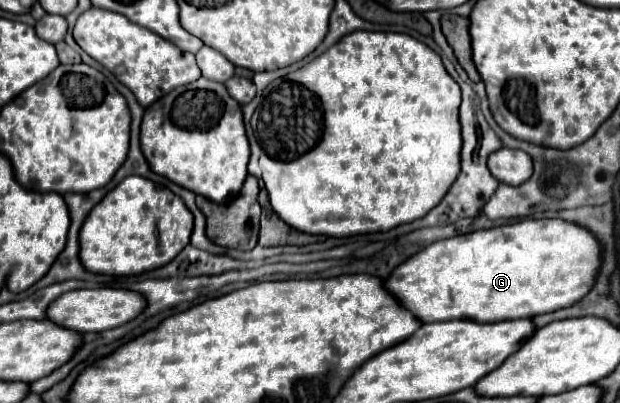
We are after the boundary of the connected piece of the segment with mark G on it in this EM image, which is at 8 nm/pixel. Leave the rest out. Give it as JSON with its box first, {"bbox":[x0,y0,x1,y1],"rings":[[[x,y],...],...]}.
{"bbox":[384,219,600,323],"rings":[[[526,219],[526,221],[512,223],[512,225],[494,227],[494,229],[488,229],[488,231],[472,231],[472,233],[458,235],[458,237],[452,237],[452,239],[436,241],[434,245],[428,245],[420,253],[412,255],[404,263],[400,263],[390,273],[390,277],[386,277],[384,289],[388,293],[394,293],[396,299],[400,299],[400,305],[408,313],[416,315],[422,323],[430,323],[430,321],[450,321],[450,319],[472,319],[472,321],[482,321],[482,323],[506,321],[506,319],[532,319],[534,315],[550,313],[550,311],[568,307],[568,305],[576,303],[580,297],[584,297],[588,293],[588,289],[592,287],[592,283],[594,283],[594,275],[596,275],[598,267],[600,267],[600,243],[598,243],[598,239],[590,231],[586,231],[584,227],[578,227],[574,223],[562,221],[562,219]]]}

